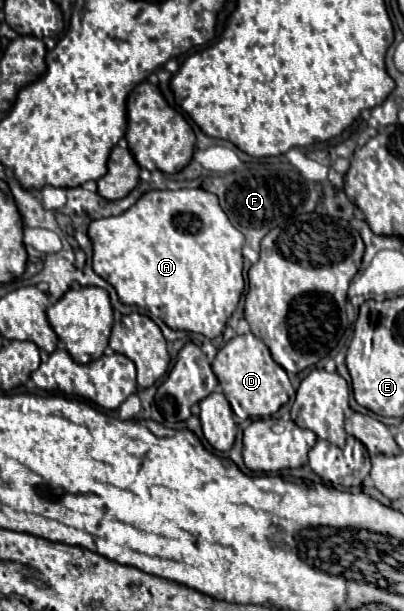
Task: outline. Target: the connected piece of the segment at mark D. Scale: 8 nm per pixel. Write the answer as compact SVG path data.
M254 334L234 336L226 346L222 346L212 362L212 370L234 414L241 419L268 418L278 412L278 408L286 404L292 394L286 372L272 360L268 346Z

